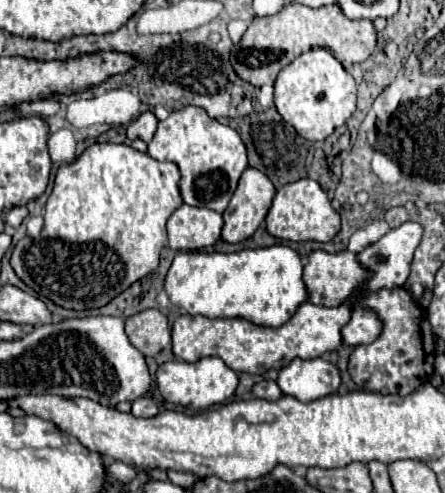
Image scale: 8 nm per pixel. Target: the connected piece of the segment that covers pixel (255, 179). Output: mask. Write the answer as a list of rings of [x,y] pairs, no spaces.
[[[247,168],[239,180],[239,188],[235,190],[227,210],[223,212],[223,230],[221,230],[221,238],[225,242],[241,242],[241,240],[247,240],[249,236],[255,234],[255,230],[259,228],[259,224],[265,220],[265,214],[271,206],[271,200],[275,196],[275,186],[271,184],[271,180],[265,176],[265,174],[259,174],[259,170],[255,168]]]

